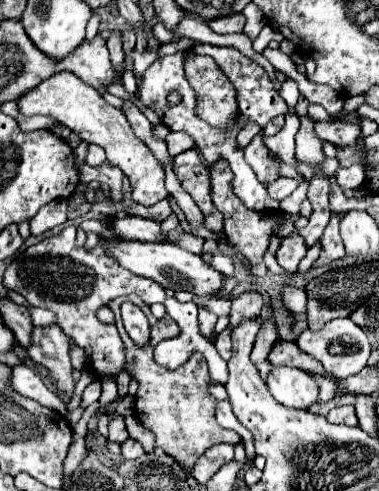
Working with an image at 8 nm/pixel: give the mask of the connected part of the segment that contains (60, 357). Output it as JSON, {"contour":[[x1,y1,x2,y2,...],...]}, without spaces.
{"contour":[[45,325,45,327,33,327,31,333,31,345,27,347,27,353,33,361,43,363,53,379,57,389,73,395,75,381,71,377,71,359,69,359,69,337,59,329,59,325]]}

